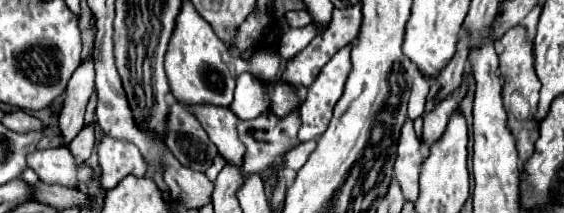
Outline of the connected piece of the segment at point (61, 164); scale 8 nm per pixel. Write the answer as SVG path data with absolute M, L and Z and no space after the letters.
M67 147L35 151L27 155L27 165L39 175L43 183L57 183L65 187L83 189L87 181L93 179L93 171L87 165L77 167L73 155Z

